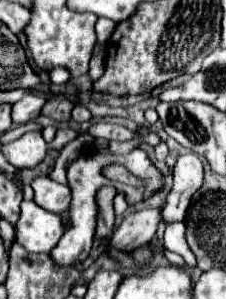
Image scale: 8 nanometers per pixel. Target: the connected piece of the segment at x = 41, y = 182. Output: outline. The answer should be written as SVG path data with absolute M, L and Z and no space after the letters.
M35 177L31 181L31 187L35 191L35 203L51 213L63 213L69 209L71 203L71 189L67 185L55 183L49 177Z

